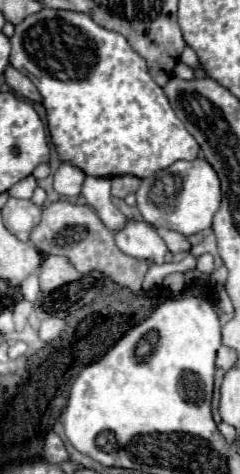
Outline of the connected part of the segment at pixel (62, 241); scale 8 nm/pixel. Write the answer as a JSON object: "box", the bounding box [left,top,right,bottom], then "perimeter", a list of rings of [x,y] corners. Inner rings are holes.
{"box":[31,201,149,291],"perimeter":[[[69,201],[51,203],[49,207],[43,209],[43,217],[31,233],[31,243],[43,253],[67,257],[69,263],[81,273],[89,273],[97,269],[107,277],[111,277],[115,283],[129,287],[133,291],[141,289],[143,275],[149,269],[149,263],[145,259],[135,259],[119,251],[113,239],[113,231],[103,227],[103,221],[99,219],[99,215],[95,215],[95,211],[89,205],[79,205]]]}

